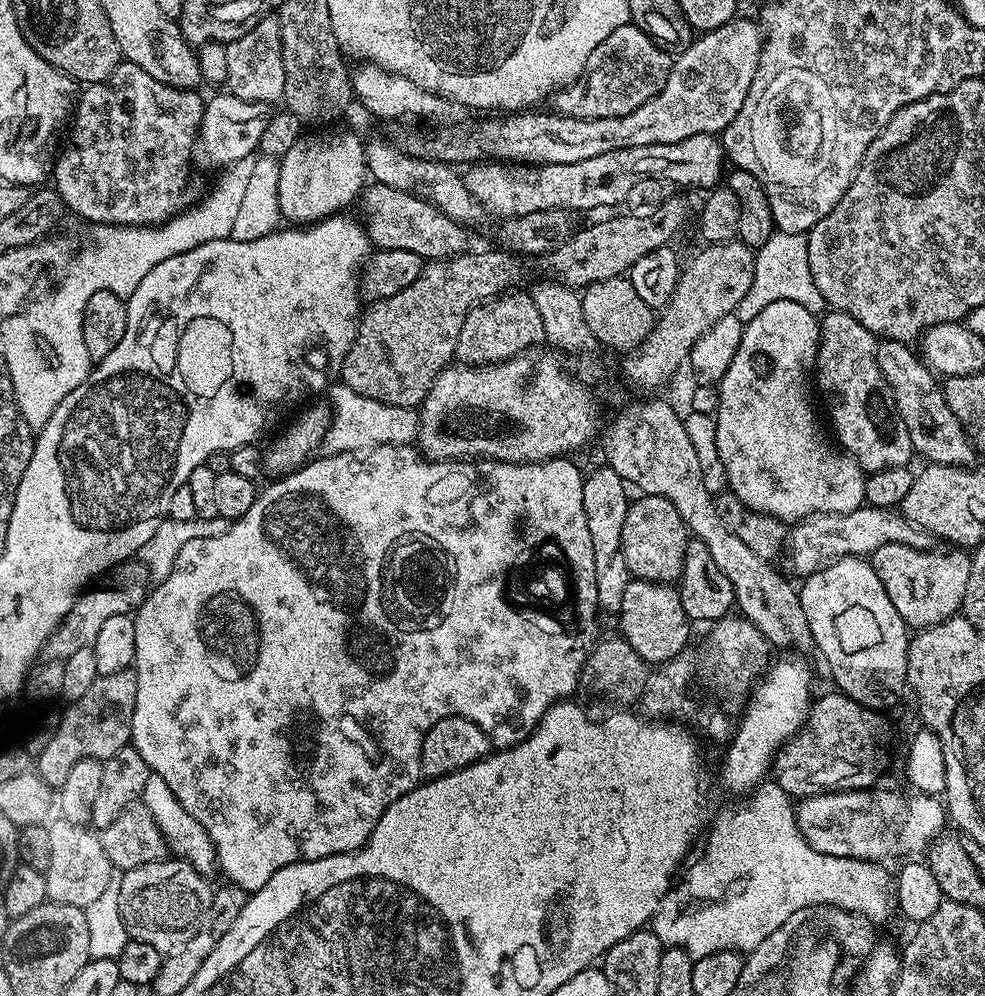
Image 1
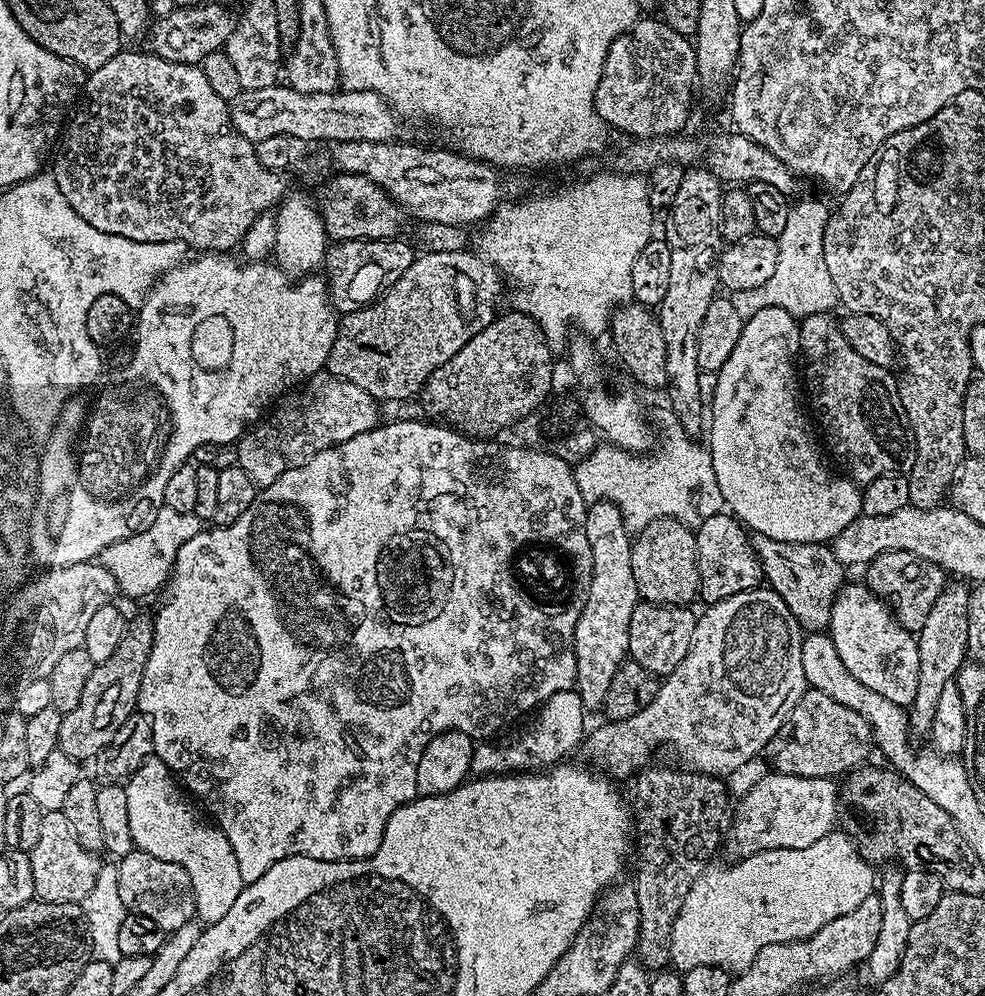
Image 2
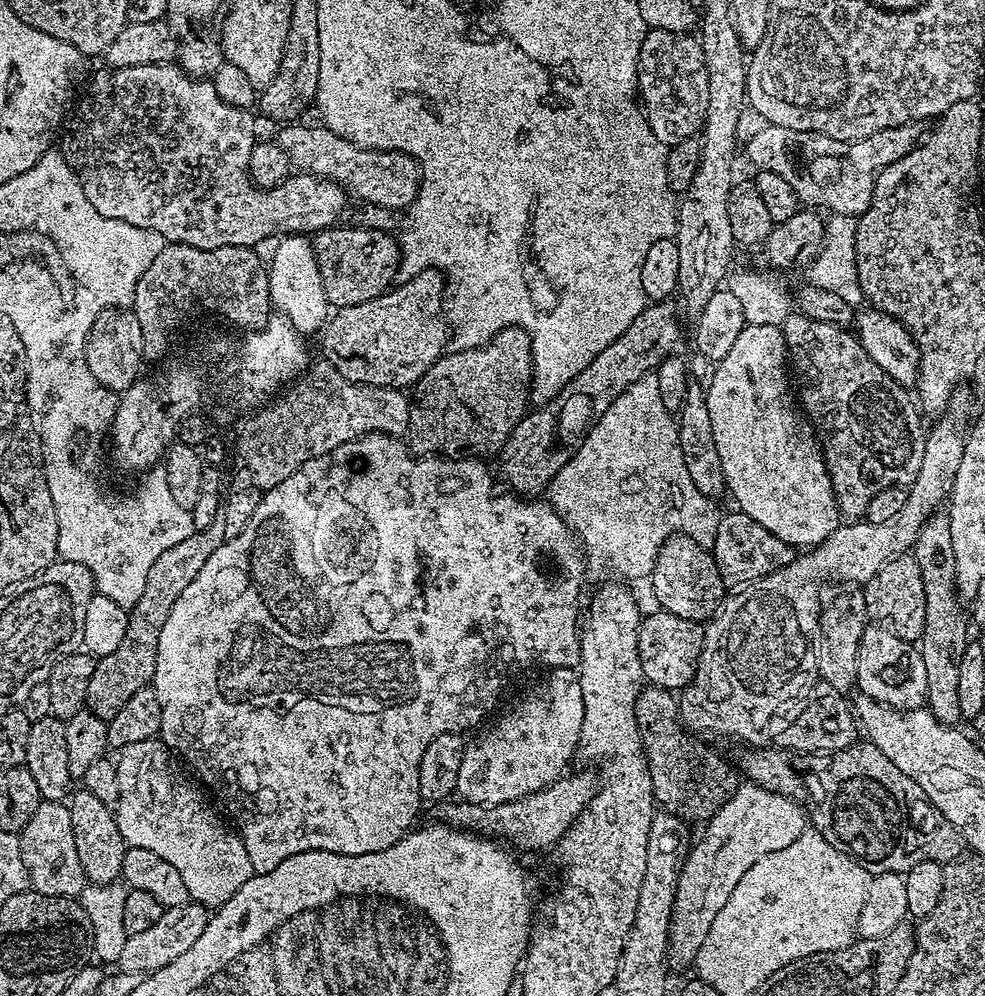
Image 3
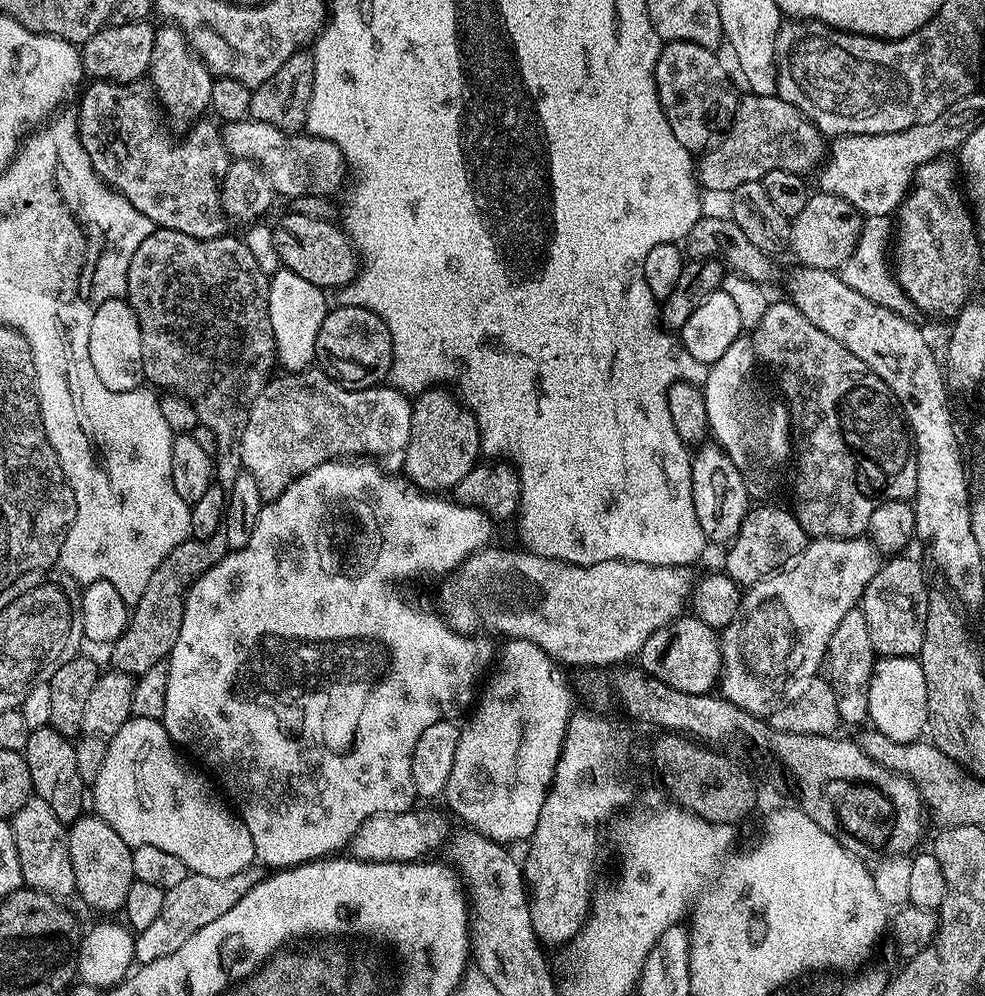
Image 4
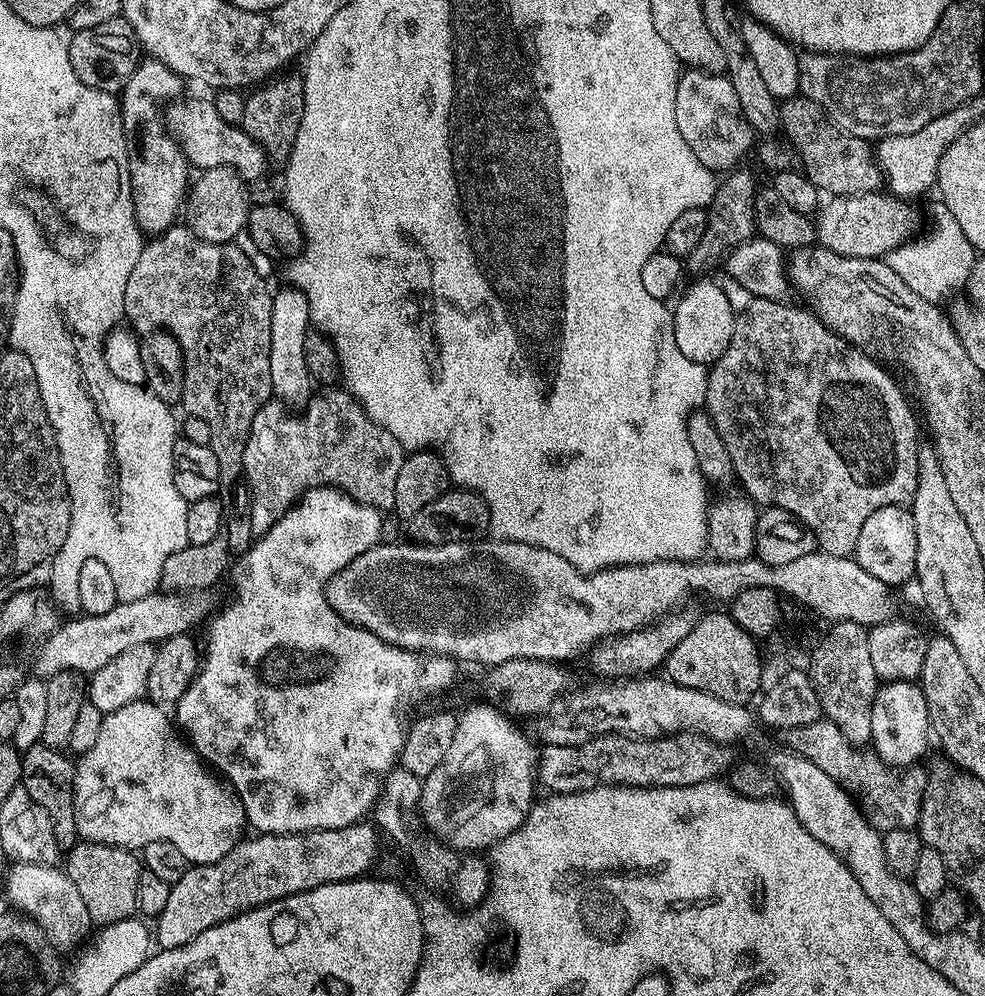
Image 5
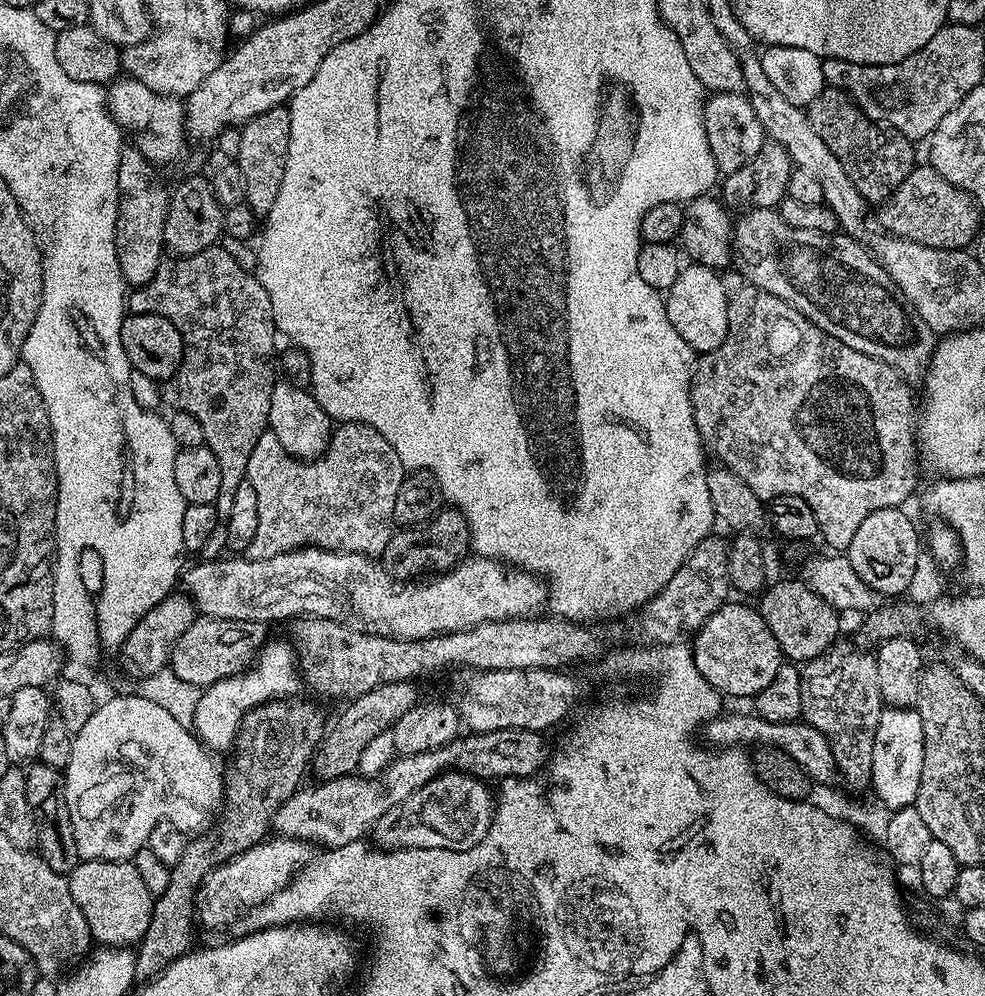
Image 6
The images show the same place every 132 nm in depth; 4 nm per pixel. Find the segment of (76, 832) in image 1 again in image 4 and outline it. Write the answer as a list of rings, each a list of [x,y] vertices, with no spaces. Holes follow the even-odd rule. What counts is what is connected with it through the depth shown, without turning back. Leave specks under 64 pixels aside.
[[[31,798],[11,816],[10,823],[14,842],[18,846],[18,862],[22,866],[22,878],[29,888],[44,892],[47,896],[65,898],[72,896],[76,890],[74,866],[70,862],[68,845],[68,828],[50,810],[46,801]]]

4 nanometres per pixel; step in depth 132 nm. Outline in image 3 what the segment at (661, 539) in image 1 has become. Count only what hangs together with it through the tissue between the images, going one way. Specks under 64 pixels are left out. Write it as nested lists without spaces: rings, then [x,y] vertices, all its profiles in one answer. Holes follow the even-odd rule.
[[[674,534],[661,546],[650,577],[652,596],[660,603],[659,611],[697,622],[707,622],[719,612],[726,597],[726,585],[716,559],[701,544],[689,536]]]

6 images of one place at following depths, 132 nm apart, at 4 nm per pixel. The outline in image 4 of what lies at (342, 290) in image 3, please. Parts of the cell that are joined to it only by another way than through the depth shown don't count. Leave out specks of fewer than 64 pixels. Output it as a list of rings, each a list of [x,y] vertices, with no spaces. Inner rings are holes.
[[[288,212],[272,228],[274,246],[278,250],[281,265],[314,282],[314,286],[325,290],[339,290],[351,284],[358,271],[358,257],[352,241],[343,227],[326,220],[303,217],[302,214]]]

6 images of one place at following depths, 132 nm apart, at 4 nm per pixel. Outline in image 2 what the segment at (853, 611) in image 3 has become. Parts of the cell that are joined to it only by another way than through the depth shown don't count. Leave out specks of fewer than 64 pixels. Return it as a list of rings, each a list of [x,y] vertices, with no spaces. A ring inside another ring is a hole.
[[[753,535],[750,543],[760,560],[767,587],[776,591],[786,602],[800,628],[823,633],[832,617],[836,593],[845,583],[845,565],[838,562],[831,547],[827,543],[775,541],[760,535]]]

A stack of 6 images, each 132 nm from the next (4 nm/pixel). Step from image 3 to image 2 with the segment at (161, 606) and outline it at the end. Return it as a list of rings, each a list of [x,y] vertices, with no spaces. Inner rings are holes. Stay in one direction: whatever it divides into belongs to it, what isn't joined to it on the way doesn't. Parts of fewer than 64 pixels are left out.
[[[140,621],[136,627],[127,627],[122,641],[110,658],[103,664],[97,664],[86,682],[81,701],[74,710],[65,713],[59,724],[59,742],[57,749],[77,762],[93,761],[100,755],[122,722],[135,713],[137,696],[141,692],[142,677],[146,672],[146,663],[153,650],[153,630],[149,621]]]

